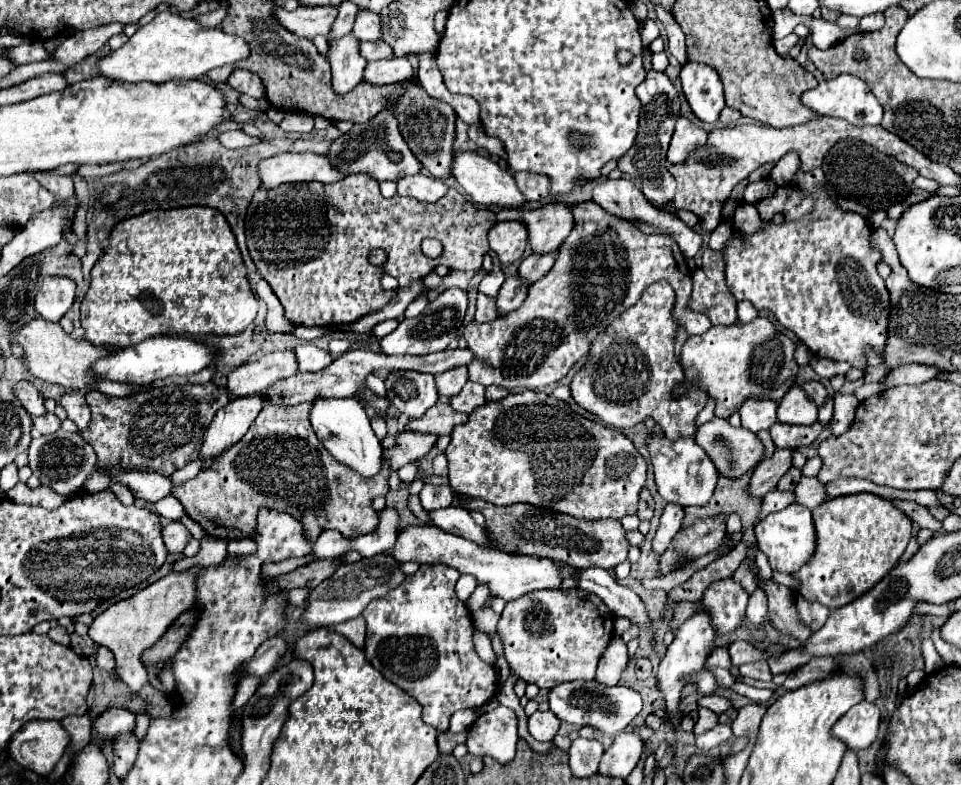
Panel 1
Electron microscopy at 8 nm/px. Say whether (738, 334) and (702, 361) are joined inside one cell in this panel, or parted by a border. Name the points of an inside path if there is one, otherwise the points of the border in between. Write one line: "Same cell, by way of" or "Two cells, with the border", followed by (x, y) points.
Same cell, by way of (721, 340)

